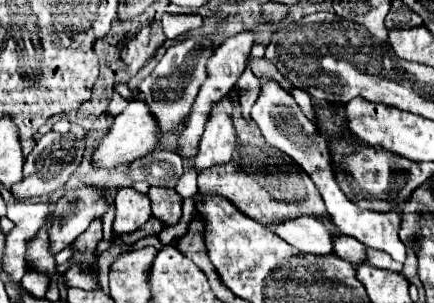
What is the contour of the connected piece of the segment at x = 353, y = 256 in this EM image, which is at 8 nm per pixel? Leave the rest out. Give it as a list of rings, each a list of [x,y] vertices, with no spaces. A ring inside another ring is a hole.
[[[327,213],[325,215],[314,215],[314,217],[317,217],[317,219],[323,222],[327,229],[329,229],[329,232],[336,236],[333,251],[335,251],[341,259],[353,263],[353,267],[357,267],[359,263],[363,263],[363,261],[367,259],[367,257],[365,257],[365,247],[363,247],[357,239],[347,237],[347,235],[340,233],[338,230],[332,229],[332,223]]]

